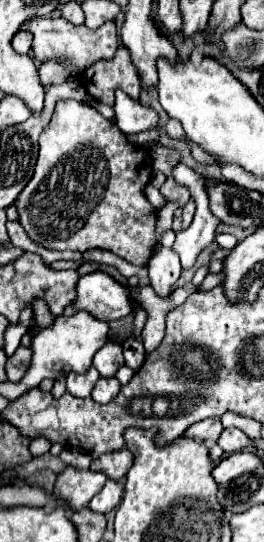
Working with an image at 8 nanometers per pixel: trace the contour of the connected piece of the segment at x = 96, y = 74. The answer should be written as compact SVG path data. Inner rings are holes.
M120 44L112 60L100 60L92 68L88 68L84 86L92 98L108 106L114 106L116 88L122 88L134 100L140 100L142 92L136 68L132 66L130 54L124 44Z

